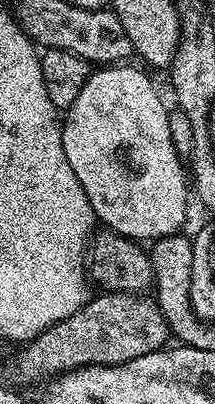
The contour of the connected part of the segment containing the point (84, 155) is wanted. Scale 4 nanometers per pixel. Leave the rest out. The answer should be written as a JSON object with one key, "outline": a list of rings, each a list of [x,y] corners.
{"outline":[[[107,64],[102,68],[96,69],[85,80],[81,92],[77,92],[77,100],[66,111],[65,121],[63,122],[63,147],[65,148],[65,160],[69,160],[69,168],[73,168],[73,176],[81,180],[81,188],[85,188],[85,196],[89,196],[89,204],[93,208],[96,219],[106,229],[111,230],[114,234],[120,234],[126,238],[136,240],[154,240],[164,238],[170,234],[178,234],[184,228],[187,222],[187,194],[189,198],[189,174],[185,169],[184,159],[174,147],[173,139],[170,136],[170,118],[169,107],[163,103],[163,98],[159,95],[157,87],[151,83],[151,78],[146,74],[146,69],[138,70],[132,64]]]}

